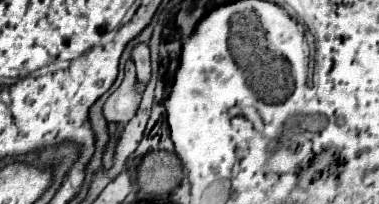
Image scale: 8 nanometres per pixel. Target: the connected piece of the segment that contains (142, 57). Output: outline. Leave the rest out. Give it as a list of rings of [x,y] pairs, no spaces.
[[[137,43],[133,47],[131,59],[135,61],[137,79],[142,83],[149,81],[149,73],[151,73],[151,65],[149,65],[149,47],[147,43]]]

